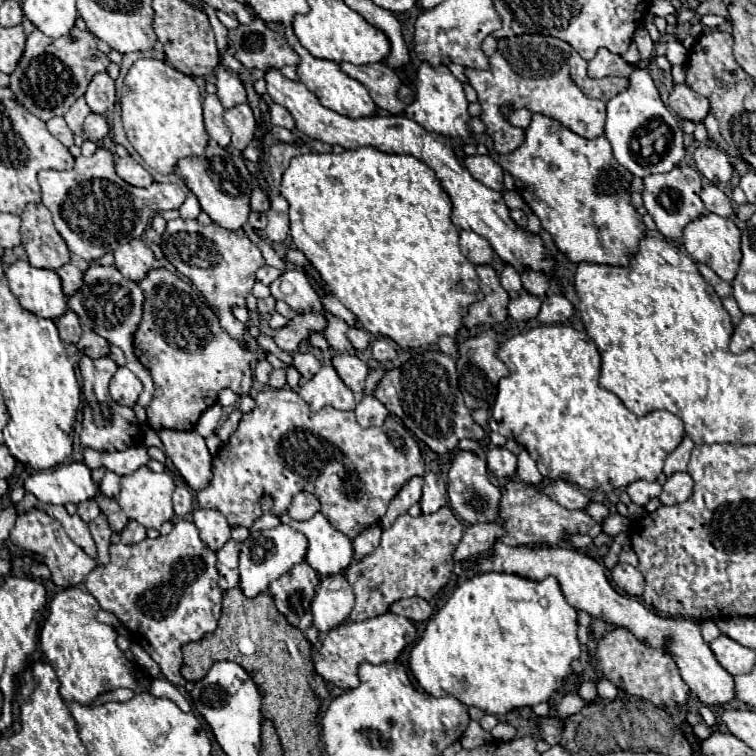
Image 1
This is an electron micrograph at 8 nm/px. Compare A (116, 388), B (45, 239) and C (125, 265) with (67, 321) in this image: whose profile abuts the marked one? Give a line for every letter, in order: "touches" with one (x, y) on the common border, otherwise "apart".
A: apart
B: apart
C: apart

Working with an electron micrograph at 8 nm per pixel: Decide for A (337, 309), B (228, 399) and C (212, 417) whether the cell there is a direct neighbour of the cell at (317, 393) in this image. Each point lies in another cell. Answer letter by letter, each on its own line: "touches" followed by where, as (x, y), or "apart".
A: apart
B: apart
C: apart

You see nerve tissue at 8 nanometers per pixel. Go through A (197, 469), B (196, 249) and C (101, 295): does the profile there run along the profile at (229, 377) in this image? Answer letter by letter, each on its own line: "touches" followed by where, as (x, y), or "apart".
A: touches (175, 429)
B: touches (216, 313)
C: touches (133, 346)

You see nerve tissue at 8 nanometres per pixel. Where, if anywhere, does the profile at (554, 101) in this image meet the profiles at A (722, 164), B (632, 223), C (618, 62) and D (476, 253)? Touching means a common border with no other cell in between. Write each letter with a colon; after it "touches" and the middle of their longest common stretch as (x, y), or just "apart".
A: apart
B: touches (566, 126)
C: touches (603, 76)
D: apart

